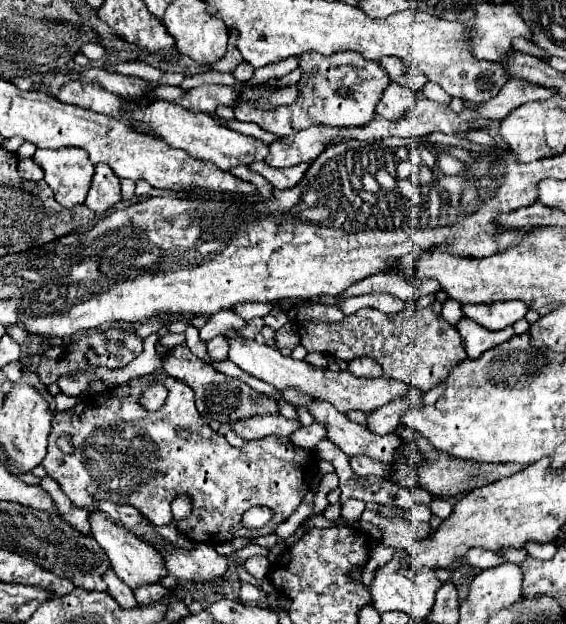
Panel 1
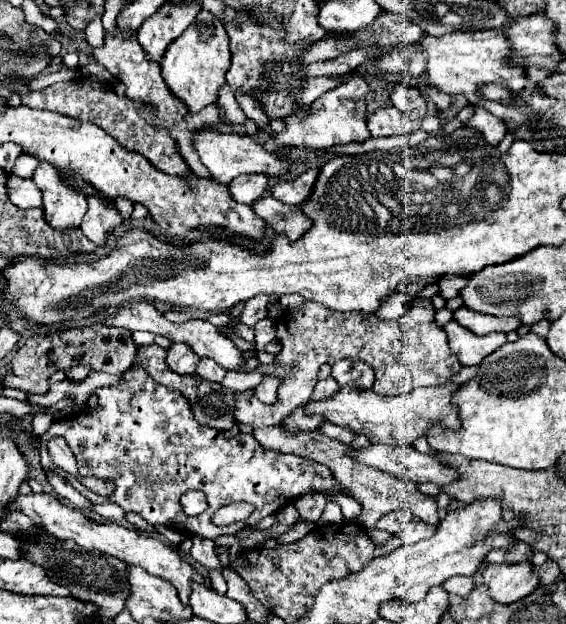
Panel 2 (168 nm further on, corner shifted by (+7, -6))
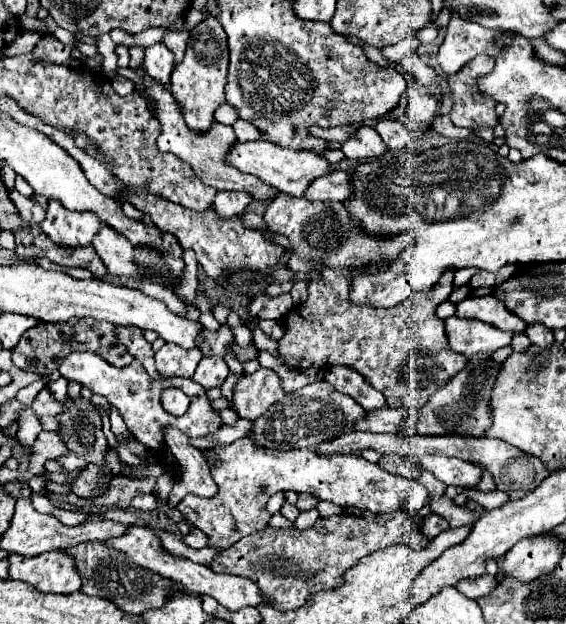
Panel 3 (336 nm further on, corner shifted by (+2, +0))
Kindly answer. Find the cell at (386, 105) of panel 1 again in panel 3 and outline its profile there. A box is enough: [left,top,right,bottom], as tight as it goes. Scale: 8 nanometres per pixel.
[376,118,412,150]

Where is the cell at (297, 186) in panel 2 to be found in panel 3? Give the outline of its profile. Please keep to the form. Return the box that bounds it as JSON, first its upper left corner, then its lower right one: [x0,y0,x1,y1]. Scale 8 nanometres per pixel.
[304,172,350,202]

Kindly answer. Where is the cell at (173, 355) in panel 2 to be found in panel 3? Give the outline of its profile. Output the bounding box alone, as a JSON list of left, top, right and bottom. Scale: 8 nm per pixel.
[156,344,202,378]

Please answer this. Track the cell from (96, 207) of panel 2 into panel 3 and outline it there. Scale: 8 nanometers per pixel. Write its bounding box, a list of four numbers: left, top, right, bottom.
[92,224,138,276]

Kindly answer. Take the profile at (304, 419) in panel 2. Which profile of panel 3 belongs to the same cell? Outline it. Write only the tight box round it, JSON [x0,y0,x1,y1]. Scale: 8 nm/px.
[252,380,364,450]

